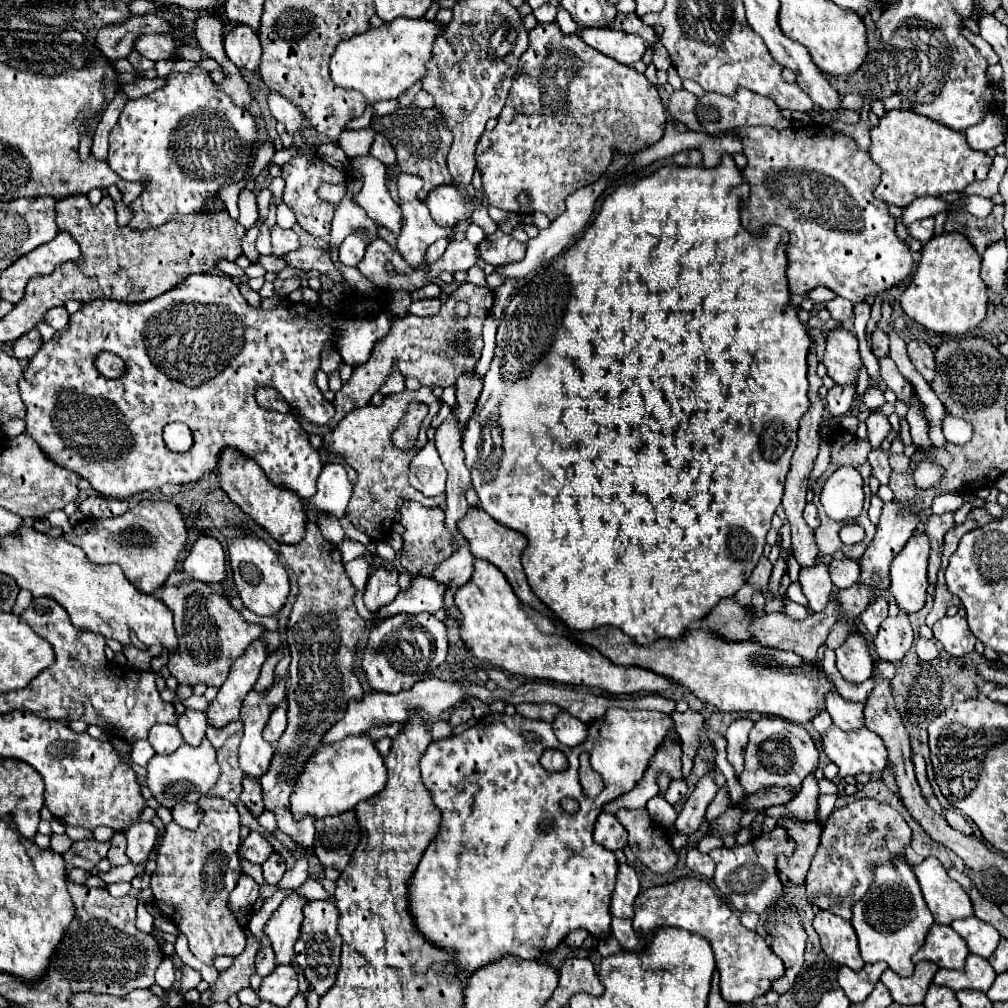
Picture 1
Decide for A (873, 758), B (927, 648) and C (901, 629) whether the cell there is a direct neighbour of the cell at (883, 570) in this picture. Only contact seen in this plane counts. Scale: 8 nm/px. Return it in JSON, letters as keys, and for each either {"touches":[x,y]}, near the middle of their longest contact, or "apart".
{"A":"apart","B":"apart","C":"apart"}

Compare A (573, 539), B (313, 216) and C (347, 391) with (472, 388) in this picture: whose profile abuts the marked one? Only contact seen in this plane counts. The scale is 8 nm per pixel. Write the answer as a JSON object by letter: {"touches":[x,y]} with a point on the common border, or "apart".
{"A":{"touches":[475,403]},"B":"apart","C":{"touches":[461,374]}}

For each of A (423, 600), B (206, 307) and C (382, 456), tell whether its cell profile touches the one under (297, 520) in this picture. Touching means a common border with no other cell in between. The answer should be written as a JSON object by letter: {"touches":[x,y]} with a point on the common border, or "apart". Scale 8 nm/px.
{"A":"apart","B":{"touches":[261,469]},"C":"apart"}

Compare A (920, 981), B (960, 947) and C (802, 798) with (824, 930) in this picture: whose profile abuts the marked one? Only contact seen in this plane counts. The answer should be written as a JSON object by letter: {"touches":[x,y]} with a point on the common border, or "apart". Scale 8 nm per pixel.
{"A":"apart","B":"apart","C":"apart"}

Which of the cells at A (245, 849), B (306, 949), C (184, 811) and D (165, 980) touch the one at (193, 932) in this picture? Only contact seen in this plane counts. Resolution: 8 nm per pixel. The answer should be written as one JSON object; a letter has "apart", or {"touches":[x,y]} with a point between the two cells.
{"A":{"touches":[237,850]},"B":"apart","C":{"touches":[197,826]},"D":"apart"}

